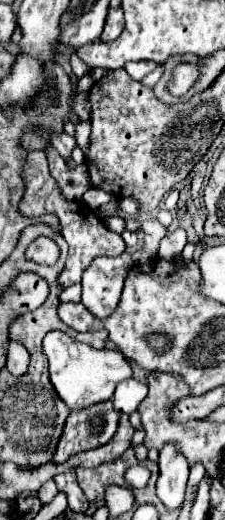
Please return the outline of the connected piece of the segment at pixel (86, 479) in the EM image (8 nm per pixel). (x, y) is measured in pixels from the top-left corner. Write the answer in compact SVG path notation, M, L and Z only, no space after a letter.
M122 455L118 461L108 463L108 465L100 465L96 469L76 469L78 475L78 483L82 487L82 491L86 493L88 501L94 501L98 495L104 495L104 487L110 483L116 485L126 485L124 481L124 473L128 467L134 465L134 455Z

